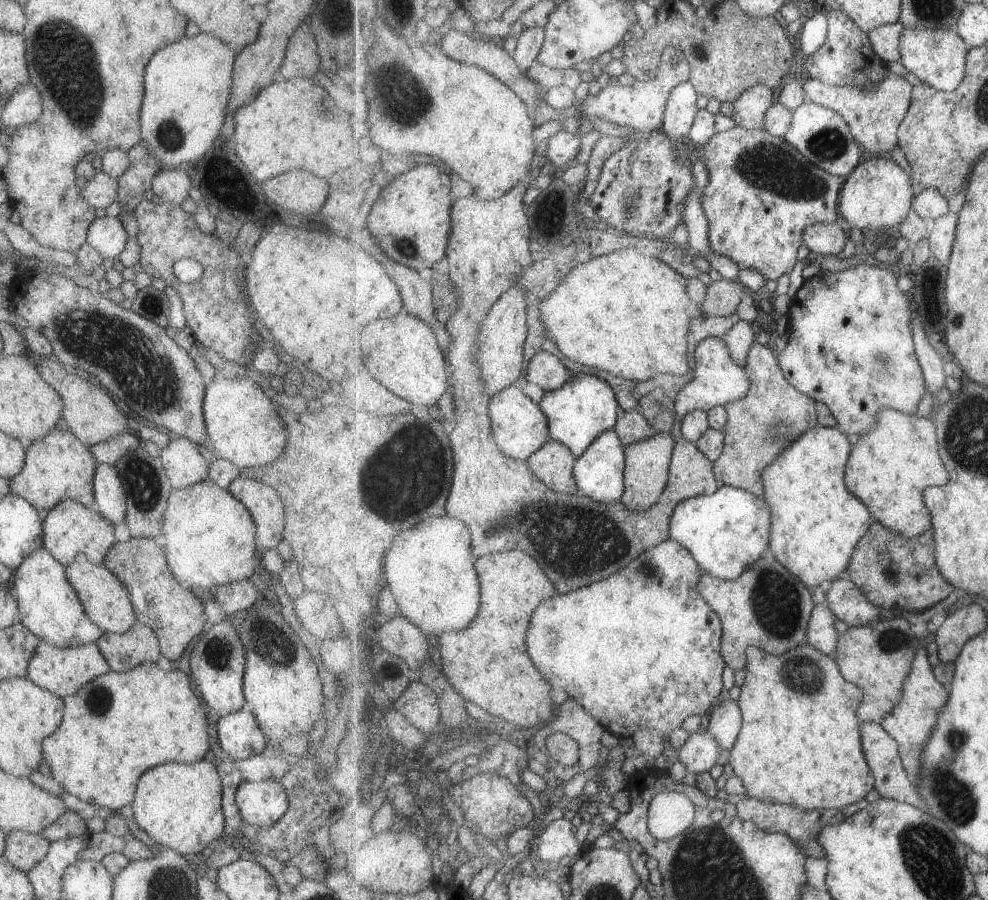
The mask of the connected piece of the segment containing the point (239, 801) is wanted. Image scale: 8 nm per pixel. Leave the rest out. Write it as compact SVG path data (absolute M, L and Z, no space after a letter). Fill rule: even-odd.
M273 778L260 781L241 781L234 801L241 818L253 826L271 826L288 807L288 798L280 782Z

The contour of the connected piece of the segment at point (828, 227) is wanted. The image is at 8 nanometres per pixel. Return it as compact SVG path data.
M817 223L807 227L804 232L804 245L811 250L812 255L839 254L847 241L848 238L838 223Z

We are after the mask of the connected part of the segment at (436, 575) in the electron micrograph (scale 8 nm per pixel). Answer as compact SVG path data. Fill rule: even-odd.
M429 518L427 522L401 532L395 538L393 548L387 554L383 576L382 598L390 609L398 609L426 634L442 635L445 630L467 628L481 608L481 582L475 570L475 558L471 556L471 530L467 524L455 518Z

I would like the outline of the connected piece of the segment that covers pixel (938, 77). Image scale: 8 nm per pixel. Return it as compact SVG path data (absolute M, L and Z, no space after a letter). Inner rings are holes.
M905 27L900 40L901 64L937 93L954 91L966 78L967 57L971 47L957 30L947 28Z

